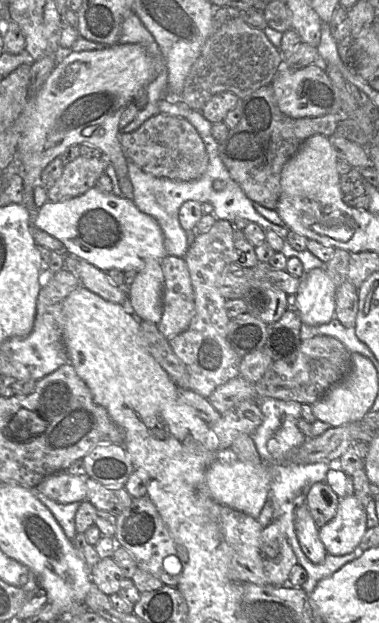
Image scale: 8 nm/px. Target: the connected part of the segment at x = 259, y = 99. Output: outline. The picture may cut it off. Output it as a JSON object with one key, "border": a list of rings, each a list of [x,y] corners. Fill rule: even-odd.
{"border":[[[267,85],[242,100],[242,117],[220,143],[219,154],[231,177],[253,202],[276,210],[280,197],[282,171],[286,162],[309,137],[334,134],[339,115],[294,118],[284,114],[276,101],[273,88]]]}

